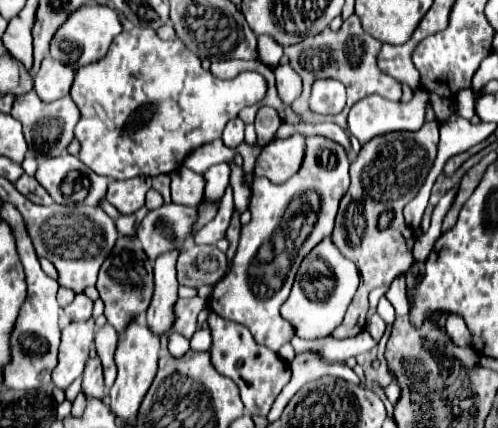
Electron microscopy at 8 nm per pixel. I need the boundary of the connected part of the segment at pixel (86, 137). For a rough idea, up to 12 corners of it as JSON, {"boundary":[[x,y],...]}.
{"boundary":[[122,30],[76,72],[80,160],[178,170],[262,102],[184,42]]}

